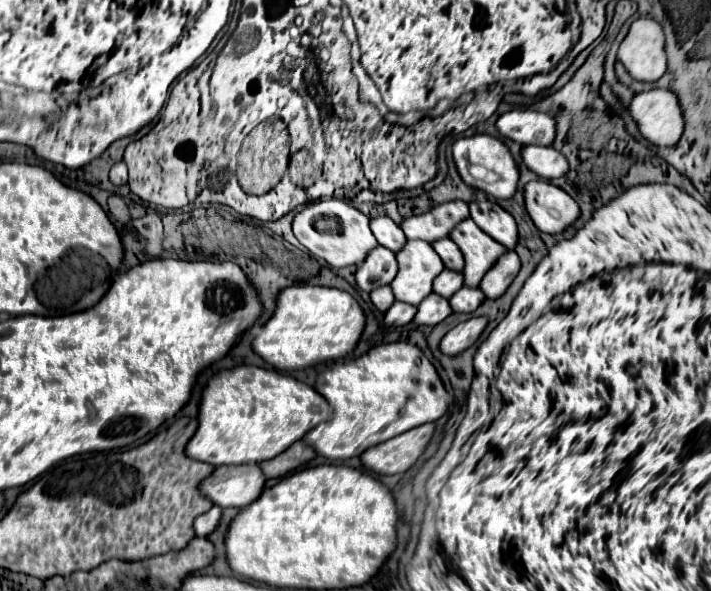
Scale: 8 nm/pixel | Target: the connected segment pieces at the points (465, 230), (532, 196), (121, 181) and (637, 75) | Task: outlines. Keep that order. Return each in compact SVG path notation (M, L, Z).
M473 219L461 221L451 231L449 237L455 241L455 245L461 249L461 253L465 257L463 277L465 277L465 285L469 285L469 287L477 287L479 281L483 279L483 275L507 251L501 243L497 243L495 239L489 239L489 235L485 235L473 223Z
M529 181L523 187L527 213L543 233L557 235L579 217L577 203L559 187L545 181Z
M123 161L113 165L109 179L111 179L111 183L113 183L113 185L117 185L117 187L121 187L121 185L125 185L125 183L127 183L127 167L125 167L125 163L123 163Z
M635 19L629 27L627 37L621 41L619 51L617 51L617 59L625 65L627 73L635 79L635 81L657 81L665 69L667 69L667 57L665 57L665 49L663 49L663 29L657 21L653 19Z

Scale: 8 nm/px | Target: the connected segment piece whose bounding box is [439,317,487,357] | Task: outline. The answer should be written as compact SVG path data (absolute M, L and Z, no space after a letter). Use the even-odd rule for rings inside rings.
M473 317L465 323L459 323L439 341L439 351L449 357L459 355L461 351L465 351L467 347L471 347L477 341L477 337L485 329L485 325L487 325L485 317Z

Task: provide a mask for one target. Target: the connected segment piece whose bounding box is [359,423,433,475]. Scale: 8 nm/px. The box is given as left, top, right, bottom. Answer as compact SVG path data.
M433 423L413 427L393 439L387 439L385 443L379 443L377 447L365 449L365 453L361 453L359 459L363 467L377 475L403 473L417 461L423 447L431 439L431 433Z

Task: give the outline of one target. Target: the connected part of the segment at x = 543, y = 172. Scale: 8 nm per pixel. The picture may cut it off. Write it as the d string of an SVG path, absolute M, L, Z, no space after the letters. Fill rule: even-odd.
M527 145L521 149L521 157L527 169L531 169L533 173L545 179L557 179L569 171L567 159L553 147Z

